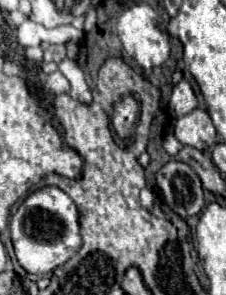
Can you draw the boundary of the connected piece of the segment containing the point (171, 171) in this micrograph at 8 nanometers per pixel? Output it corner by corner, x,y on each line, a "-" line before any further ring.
170,160
156,174
156,186
162,190
164,202
180,216
200,214
204,208
204,194
198,174
184,162

